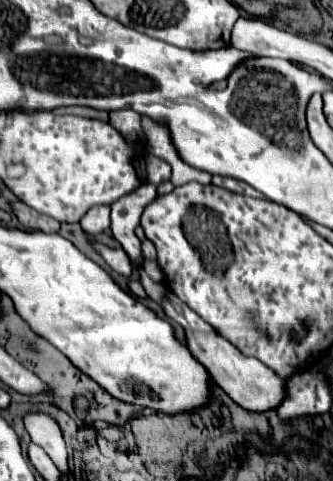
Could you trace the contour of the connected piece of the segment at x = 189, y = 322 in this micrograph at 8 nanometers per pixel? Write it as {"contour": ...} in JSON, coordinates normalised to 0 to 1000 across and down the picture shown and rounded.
{"contour":[[[495,599],[495,615],[483,620],[483,640],[514,665],[526,665],[538,678],[550,678],[568,732],[580,736],[580,744],[592,753],[604,753],[616,761],[634,790],[658,807],[670,807],[670,815],[688,827],[700,827],[718,844],[730,844],[742,852],[790,857],[790,852],[838,848],[844,807],[850,807],[856,790],[832,790],[832,782],[820,782],[820,773],[808,773],[808,765],[796,765],[796,757],[784,757],[778,748],[730,740],[700,715],[688,715],[688,707],[664,703],[634,674],[622,674],[592,649],[580,649],[556,628],[544,628],[508,599]]]}

